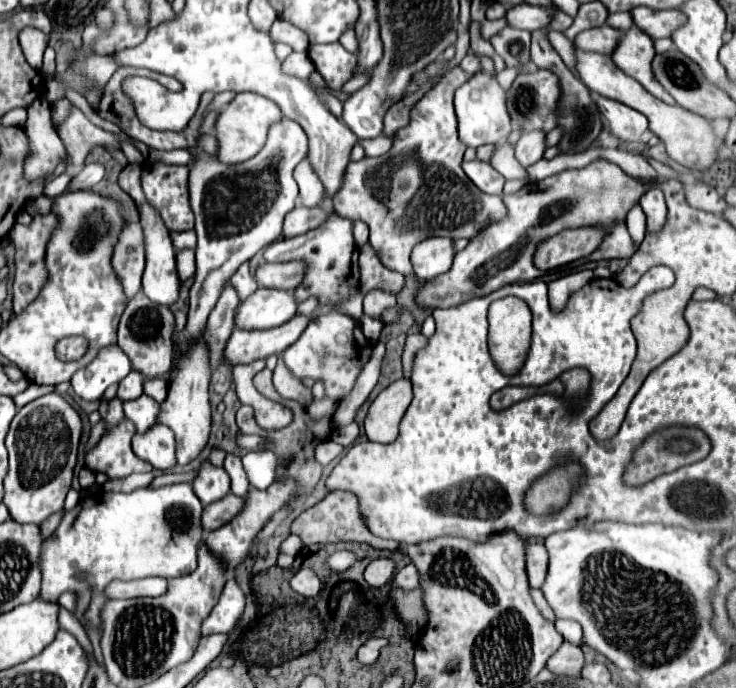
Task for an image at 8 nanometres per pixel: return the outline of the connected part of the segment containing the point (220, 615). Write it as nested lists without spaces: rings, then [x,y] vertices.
[[[230,575],[224,585],[224,591],[220,595],[220,601],[212,609],[210,617],[202,623],[202,635],[228,633],[234,627],[234,623],[238,621],[238,617],[242,615],[244,607],[246,607],[246,595],[240,589],[240,585],[236,583],[236,579]]]

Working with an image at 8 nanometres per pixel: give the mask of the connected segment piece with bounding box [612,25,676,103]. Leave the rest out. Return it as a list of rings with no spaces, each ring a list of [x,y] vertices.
[[[632,25],[622,37],[618,47],[614,49],[612,61],[618,69],[622,69],[626,75],[634,77],[648,93],[662,99],[664,103],[676,103],[654,79],[652,75],[652,57],[654,57],[654,41],[642,33],[636,25]]]

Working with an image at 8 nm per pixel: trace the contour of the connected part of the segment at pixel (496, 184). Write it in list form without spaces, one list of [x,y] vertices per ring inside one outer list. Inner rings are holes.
[[[464,161],[462,163],[464,173],[470,177],[470,181],[488,195],[502,195],[504,177],[490,165],[482,161]]]

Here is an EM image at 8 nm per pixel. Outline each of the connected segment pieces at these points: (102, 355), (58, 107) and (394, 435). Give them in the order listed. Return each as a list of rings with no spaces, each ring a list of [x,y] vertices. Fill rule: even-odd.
[[[112,345],[108,349],[102,349],[88,367],[76,371],[70,383],[76,397],[84,401],[100,401],[102,393],[110,385],[120,383],[130,371],[132,367],[126,359],[126,353],[122,353],[118,345]]]
[[[68,99],[56,101],[56,103],[52,105],[52,121],[54,121],[54,123],[60,123],[60,121],[66,117],[68,109],[70,109],[70,101],[68,101]]]
[[[398,379],[388,385],[370,405],[366,415],[366,435],[376,443],[392,443],[398,439],[400,421],[412,401],[412,385],[408,379]]]

